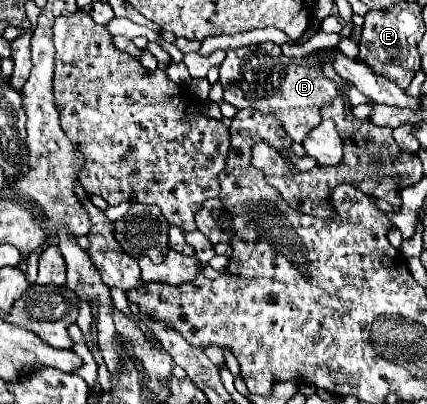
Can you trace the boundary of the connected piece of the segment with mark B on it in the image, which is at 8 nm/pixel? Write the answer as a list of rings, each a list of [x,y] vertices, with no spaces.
[[[274,42],[226,52],[226,60],[220,66],[220,84],[224,88],[224,102],[236,110],[250,106],[262,114],[276,116],[282,122],[284,132],[294,142],[302,142],[304,136],[308,136],[308,132],[320,124],[320,106],[324,102],[332,102],[338,96],[336,84],[322,74],[322,68],[314,64],[294,64]]]

